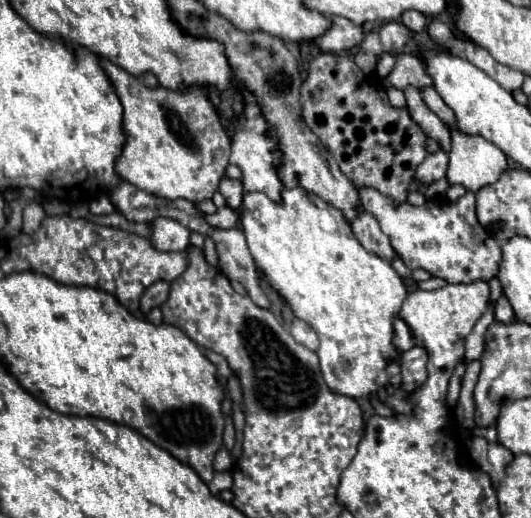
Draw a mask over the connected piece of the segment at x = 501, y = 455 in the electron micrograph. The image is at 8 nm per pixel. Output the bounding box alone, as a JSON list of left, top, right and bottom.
[488,442,512,480]

